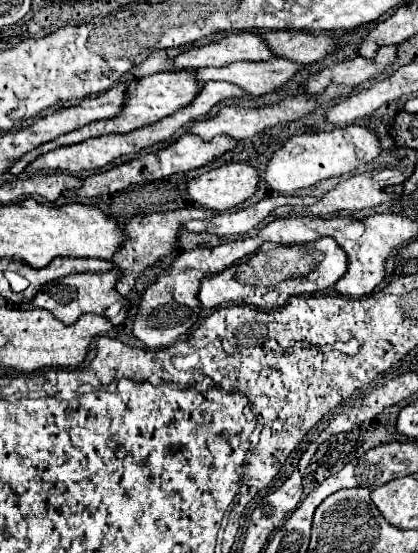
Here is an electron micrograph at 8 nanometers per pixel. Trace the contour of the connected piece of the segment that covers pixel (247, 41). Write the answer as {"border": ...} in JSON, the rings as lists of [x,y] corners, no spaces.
{"border":[[[243,31],[243,33],[231,33],[223,39],[209,41],[207,45],[193,47],[185,53],[179,53],[173,59],[173,65],[177,69],[189,69],[189,67],[221,67],[235,61],[267,61],[271,59],[269,47],[259,39],[259,35]]]}

